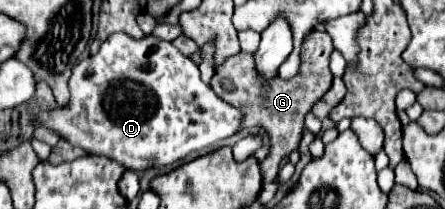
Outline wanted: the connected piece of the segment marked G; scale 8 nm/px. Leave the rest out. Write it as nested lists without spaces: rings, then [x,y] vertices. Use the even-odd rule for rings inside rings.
[[[314,30],[304,40],[302,64],[300,64],[298,76],[294,76],[290,80],[276,78],[274,82],[270,82],[266,86],[260,86],[260,82],[254,74],[252,54],[246,54],[246,52],[240,52],[240,54],[228,58],[216,70],[216,74],[212,78],[212,90],[218,94],[218,98],[222,98],[224,102],[230,102],[234,108],[242,110],[244,120],[242,120],[240,128],[262,126],[270,138],[270,152],[266,156],[266,160],[260,162],[260,172],[262,172],[264,182],[276,180],[278,170],[280,170],[280,160],[284,156],[288,156],[294,148],[298,148],[298,142],[304,132],[304,116],[310,112],[312,104],[318,102],[322,98],[322,94],[332,86],[334,76],[328,68],[332,50],[334,50],[332,38],[322,30]]]

